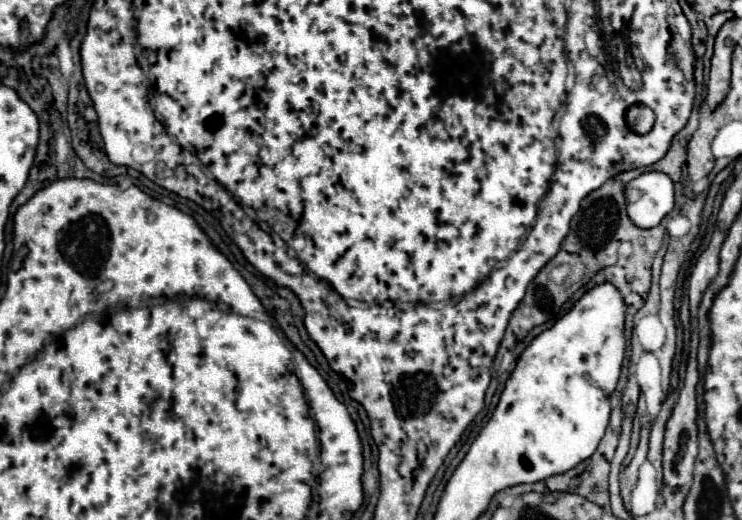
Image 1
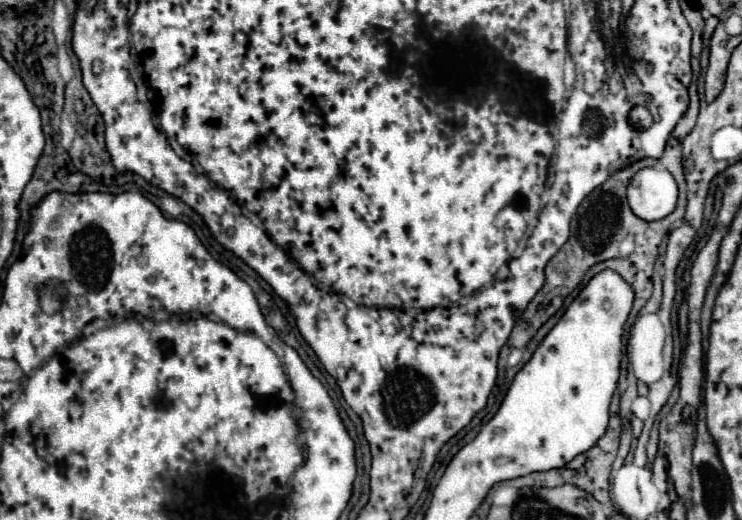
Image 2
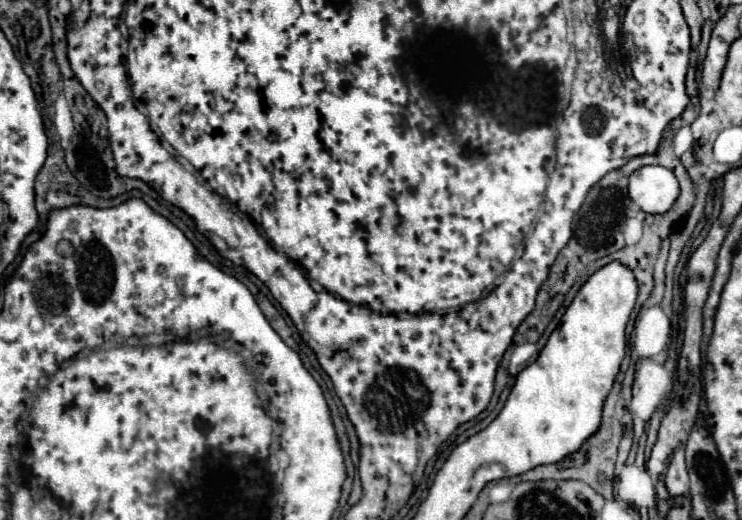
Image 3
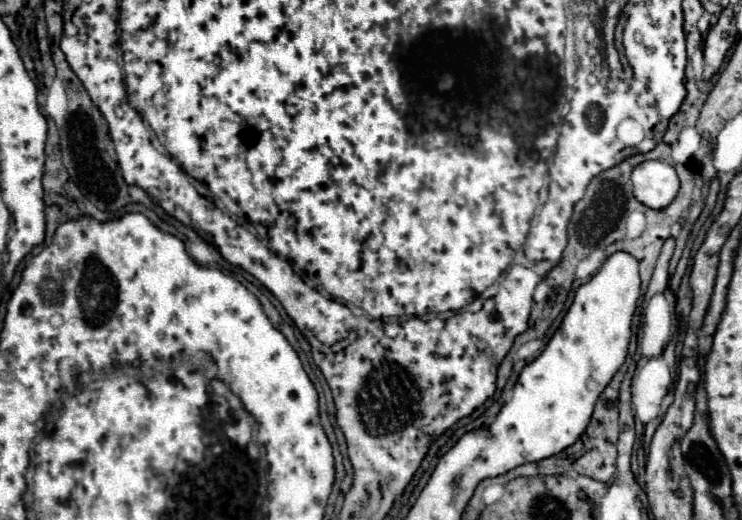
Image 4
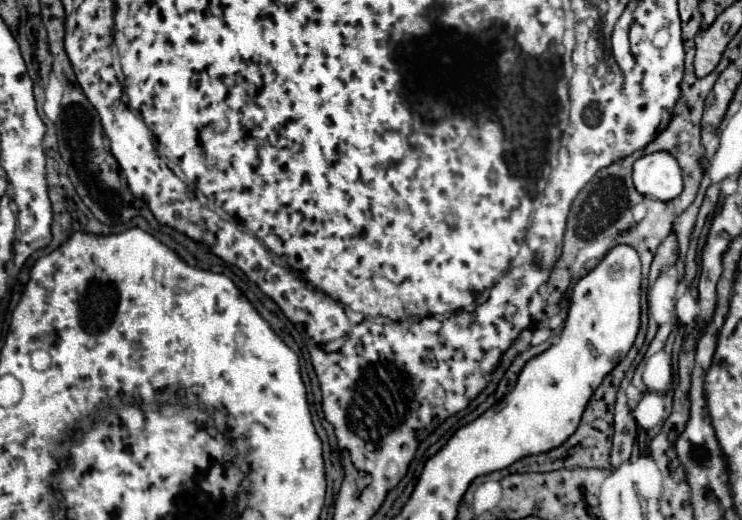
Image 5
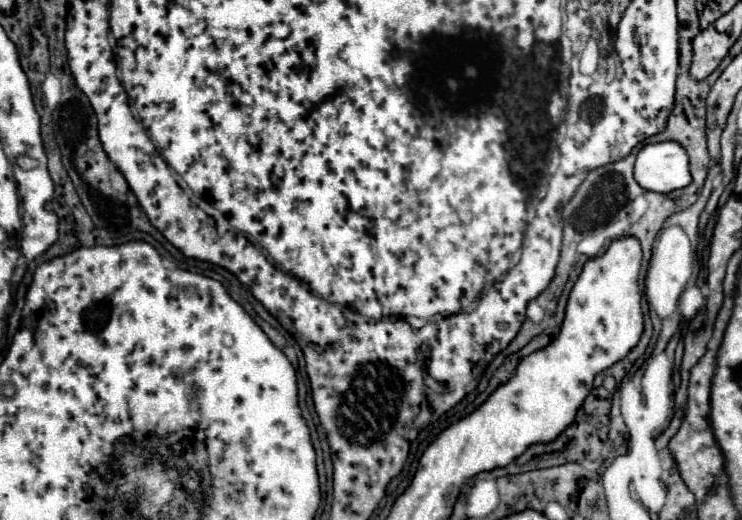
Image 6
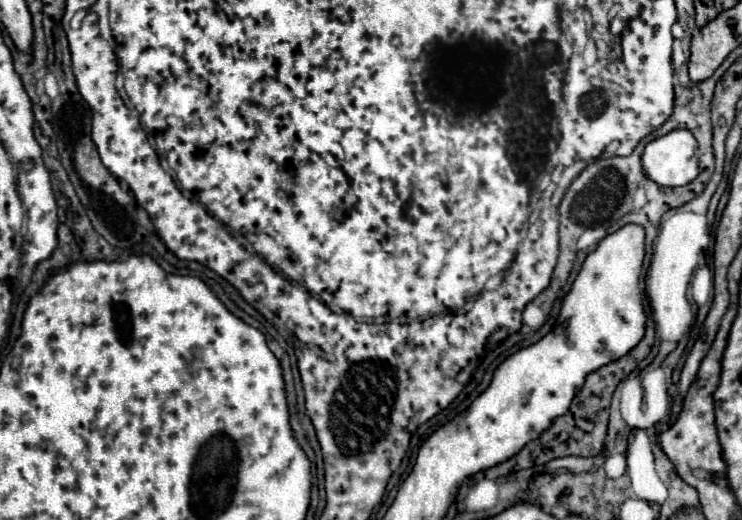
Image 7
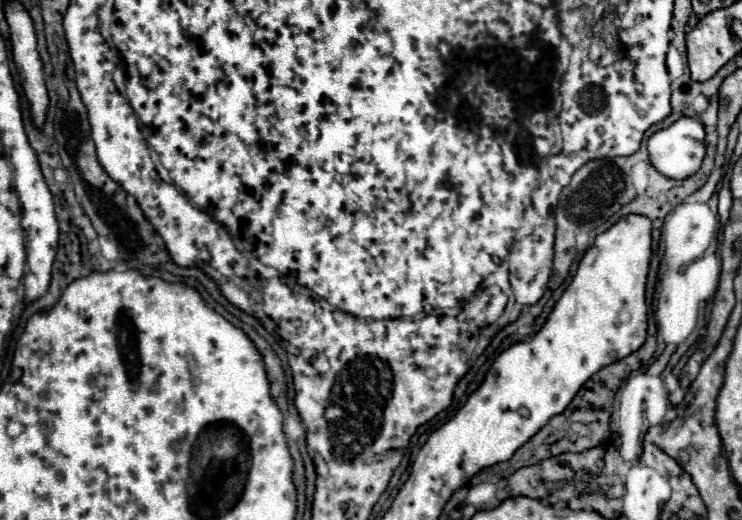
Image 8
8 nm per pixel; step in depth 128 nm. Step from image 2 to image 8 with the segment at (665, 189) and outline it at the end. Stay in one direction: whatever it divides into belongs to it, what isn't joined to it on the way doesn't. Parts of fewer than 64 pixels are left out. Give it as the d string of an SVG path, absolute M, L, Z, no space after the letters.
M680 118L672 126L658 130L656 134L650 136L648 140L648 154L652 166L666 178L674 180L684 180L692 176L704 158L704 126L698 118Z

